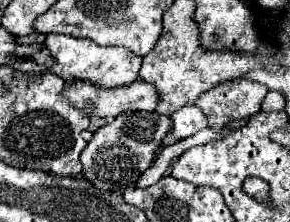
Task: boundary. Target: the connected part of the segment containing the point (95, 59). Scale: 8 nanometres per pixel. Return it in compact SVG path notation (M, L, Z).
M49 34L45 44L57 60L57 70L55 72L65 80L83 78L83 80L89 80L89 82L105 86L105 88L123 86L123 84L131 84L131 82L137 80L137 70L141 66L141 56L129 52L127 48L119 48L119 46L103 48L103 46L95 44L93 40L73 38L73 36L57 36L57 34Z

